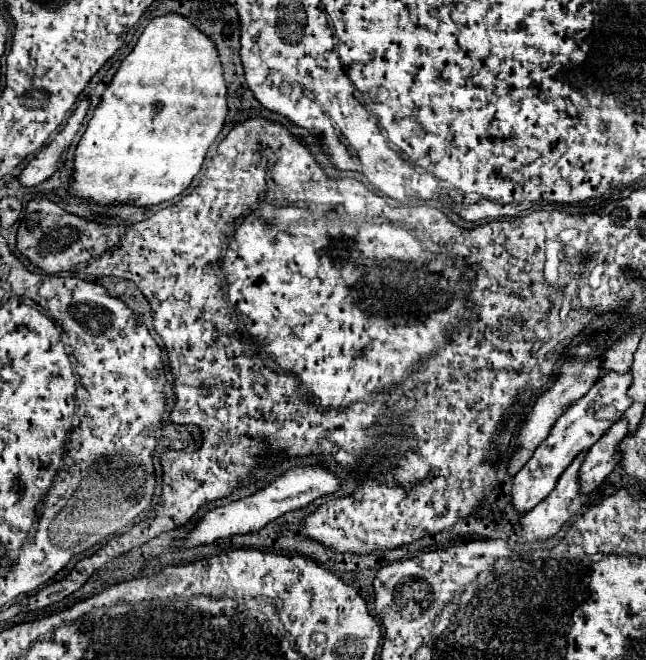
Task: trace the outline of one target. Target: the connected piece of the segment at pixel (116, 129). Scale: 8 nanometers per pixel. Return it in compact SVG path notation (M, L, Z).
M182 15L152 19L102 93L102 101L94 109L82 139L78 141L68 195L102 207L116 207L124 203L150 207L178 197L200 171L208 147L214 143L224 125L226 113L222 63L212 39L202 35Z

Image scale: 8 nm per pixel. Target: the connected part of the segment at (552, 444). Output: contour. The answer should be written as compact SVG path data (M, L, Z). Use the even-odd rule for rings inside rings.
M606 373L602 375L594 387L580 399L576 401L552 427L552 433L538 445L534 451L532 459L516 473L512 479L512 493L510 493L510 505L516 513L524 515L528 513L534 505L538 505L556 485L560 473L574 461L574 457L582 451L588 451L594 441L598 441L606 429L610 429L612 423L618 421L618 415L624 413L630 407L630 397L626 397L626 389L630 385L630 373L616 375L616 373ZM602 407L614 409L618 415L614 419L604 419L604 413L598 413Z

